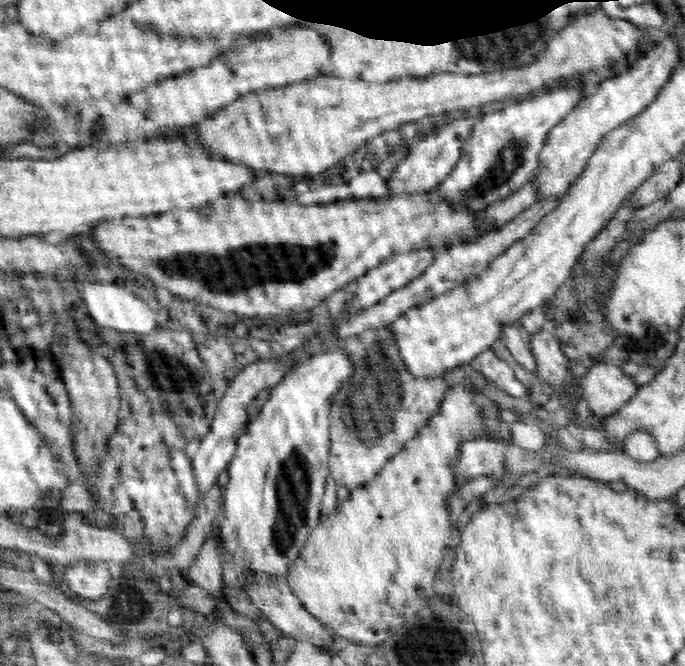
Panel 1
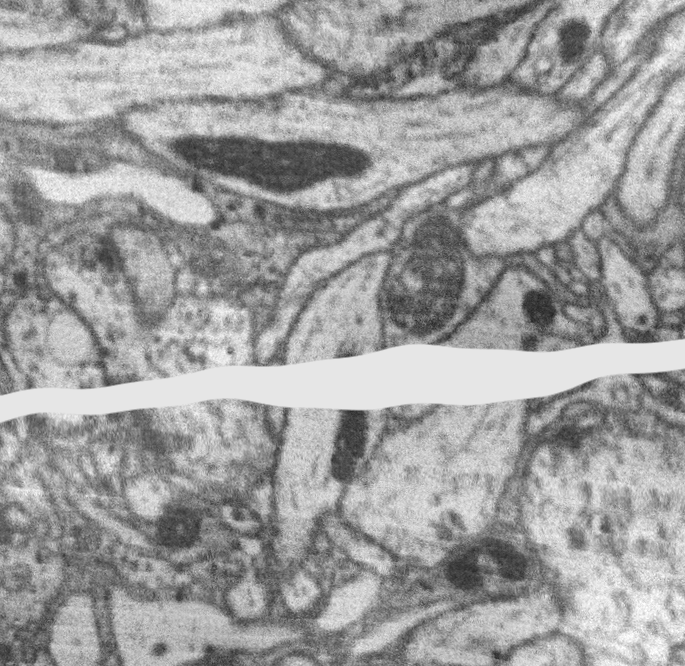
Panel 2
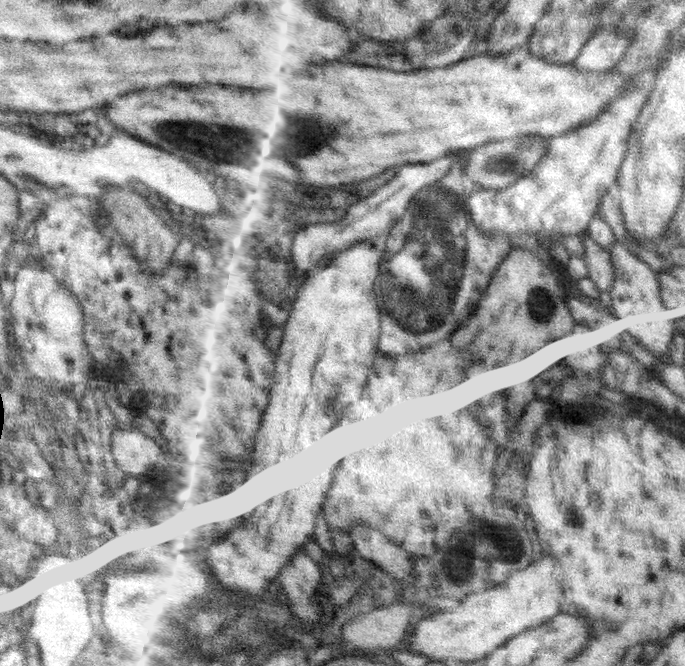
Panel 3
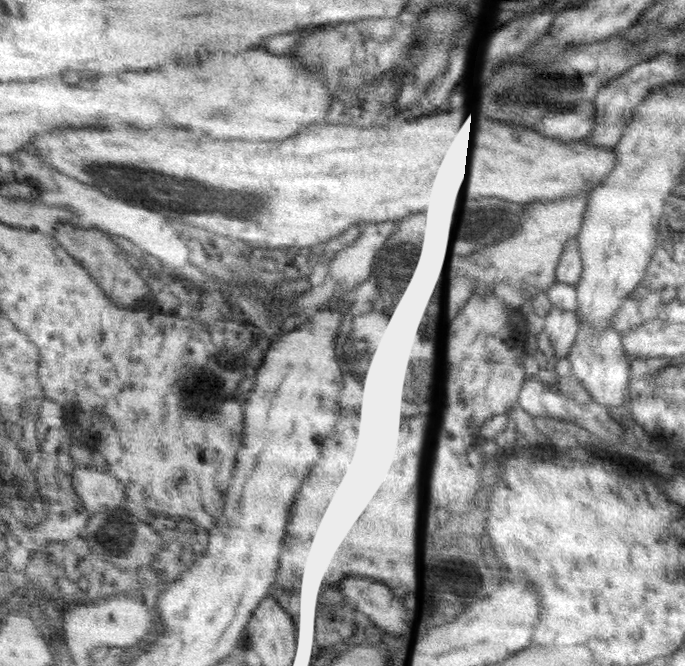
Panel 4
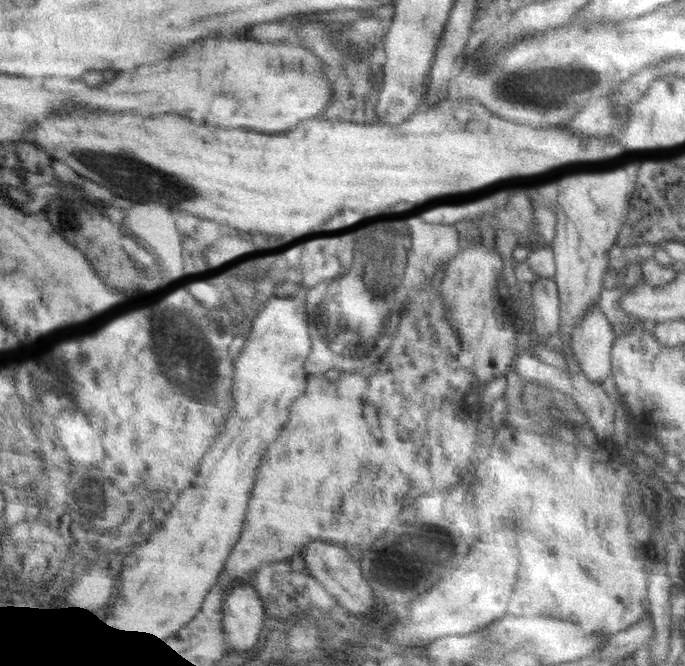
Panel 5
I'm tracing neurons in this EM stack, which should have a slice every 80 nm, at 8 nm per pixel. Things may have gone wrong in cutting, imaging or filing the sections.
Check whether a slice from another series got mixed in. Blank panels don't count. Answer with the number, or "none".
none

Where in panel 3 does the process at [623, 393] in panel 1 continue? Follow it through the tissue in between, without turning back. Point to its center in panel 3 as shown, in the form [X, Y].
[682, 289]

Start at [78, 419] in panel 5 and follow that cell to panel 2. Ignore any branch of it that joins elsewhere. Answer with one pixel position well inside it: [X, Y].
[149, 497]

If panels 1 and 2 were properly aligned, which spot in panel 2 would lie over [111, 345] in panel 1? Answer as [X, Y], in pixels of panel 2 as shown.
[167, 241]

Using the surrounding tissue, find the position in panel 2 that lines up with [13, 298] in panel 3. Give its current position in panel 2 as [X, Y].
[20, 327]

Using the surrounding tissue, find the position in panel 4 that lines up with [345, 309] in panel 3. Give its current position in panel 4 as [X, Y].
[310, 371]

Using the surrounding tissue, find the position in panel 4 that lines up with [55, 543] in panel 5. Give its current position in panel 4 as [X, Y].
[74, 580]

